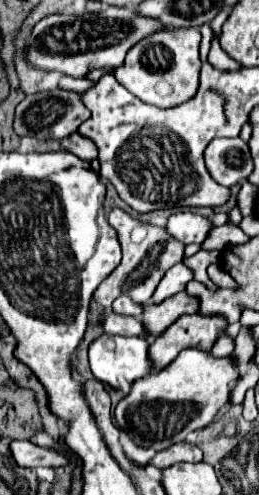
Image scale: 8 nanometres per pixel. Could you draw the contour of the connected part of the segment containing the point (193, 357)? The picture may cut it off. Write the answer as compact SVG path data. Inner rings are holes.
M185 348L159 374L137 380L131 392L117 404L115 420L137 446L165 450L183 442L191 430L199 430L223 416L223 408L231 398L231 384L239 380L235 356L213 356L209 350Z

